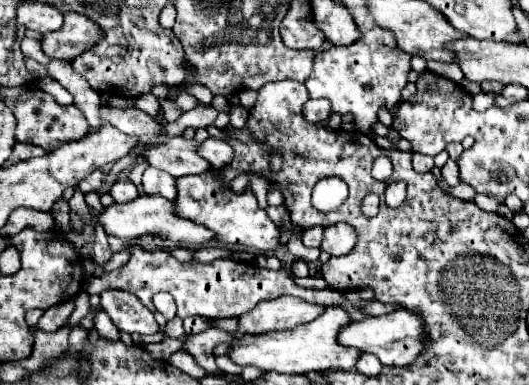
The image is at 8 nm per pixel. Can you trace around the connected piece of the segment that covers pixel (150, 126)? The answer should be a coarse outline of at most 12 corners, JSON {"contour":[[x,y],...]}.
{"contour":[[104,103],[100,125],[140,137],[138,149],[162,133],[138,107],[118,109]]}

